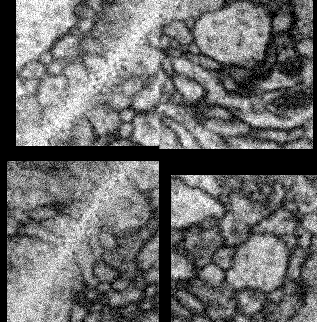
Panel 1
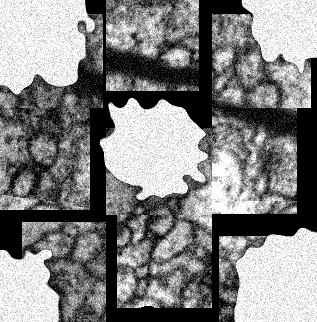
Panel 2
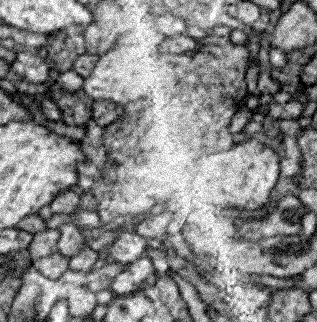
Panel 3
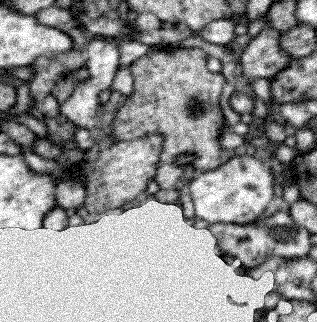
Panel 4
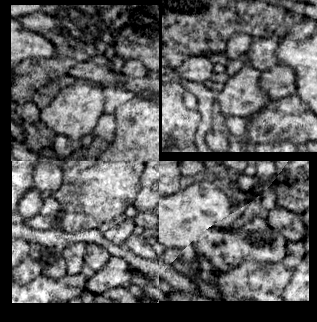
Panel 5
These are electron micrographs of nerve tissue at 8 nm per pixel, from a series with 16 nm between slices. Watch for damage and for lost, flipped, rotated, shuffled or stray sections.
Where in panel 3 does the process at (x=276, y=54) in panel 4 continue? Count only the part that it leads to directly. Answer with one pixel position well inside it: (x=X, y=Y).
(x=298, y=28)

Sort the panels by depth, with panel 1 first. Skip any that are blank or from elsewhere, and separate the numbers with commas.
1, 3, 2, 5, 4

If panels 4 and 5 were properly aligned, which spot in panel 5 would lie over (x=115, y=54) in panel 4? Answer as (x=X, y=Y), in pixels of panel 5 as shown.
(x=100, y=99)

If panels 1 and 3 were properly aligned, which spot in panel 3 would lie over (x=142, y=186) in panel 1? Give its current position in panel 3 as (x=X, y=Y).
(x=316, y=3)

